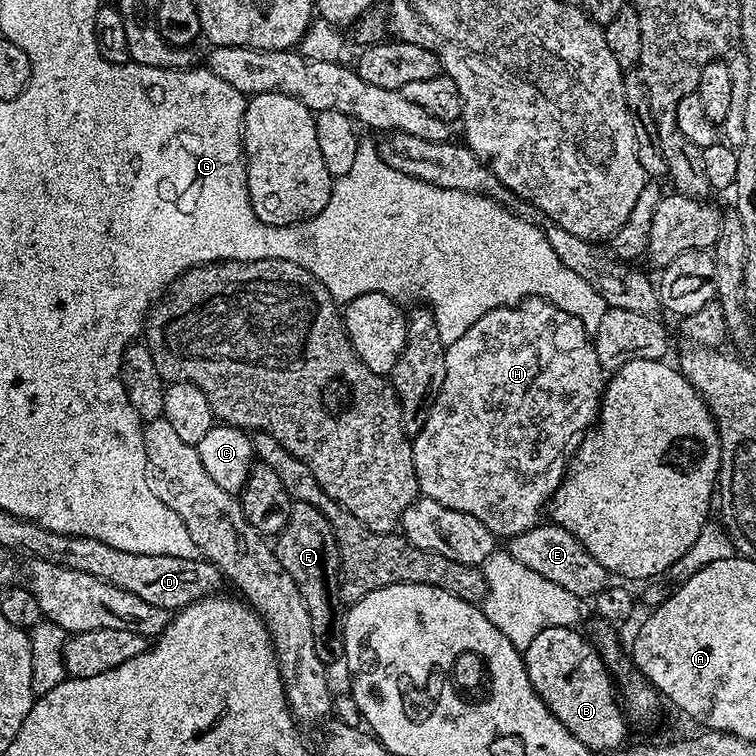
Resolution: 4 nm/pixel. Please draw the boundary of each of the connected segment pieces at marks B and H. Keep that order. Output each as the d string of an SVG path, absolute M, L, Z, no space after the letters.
M547 628L542 630L542 634L534 637L534 642L530 642L528 648L523 649L524 665L526 674L542 702L562 722L578 742L582 742L594 754L608 752L611 748L619 749L625 743L624 740L624 720L626 713L618 699L618 689L612 679L612 673L604 665L604 660L599 652L596 651L596 645L592 643L587 635L584 636L576 628Z
M532 296L529 300L520 301L519 304L495 308L482 314L482 318L478 318L478 322L474 322L474 326L470 326L470 330L466 330L462 338L458 338L458 342L445 347L444 357L446 379L442 381L442 390L438 398L434 398L434 406L430 406L430 414L426 414L422 430L412 440L412 457L420 492L434 498L434 502L442 502L442 506L450 510L458 510L462 514L478 518L478 522L482 522L482 526L486 526L498 538L522 534L541 523L540 511L543 508L545 511L549 507L553 494L565 478L564 447L572 439L575 441L581 434L589 431L600 414L600 398L604 395L606 373L598 362L593 337L585 330L584 323L574 318L574 314L566 314L566 310L558 310L558 306L554 306L550 301L540 296Z

